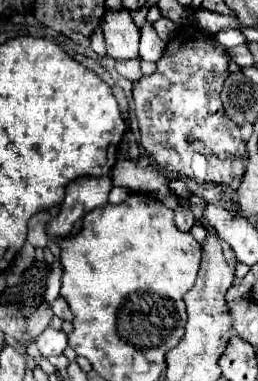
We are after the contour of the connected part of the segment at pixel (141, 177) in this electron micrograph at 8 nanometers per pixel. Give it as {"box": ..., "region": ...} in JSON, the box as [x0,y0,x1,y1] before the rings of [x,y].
{"box":[112,158,170,198],"region":[[[138,158],[138,160],[120,160],[114,168],[112,168],[112,176],[114,176],[114,184],[116,186],[124,186],[132,192],[148,192],[154,194],[158,198],[164,198],[170,194],[168,188],[168,178],[162,176],[160,172],[156,172],[146,158]]]}

